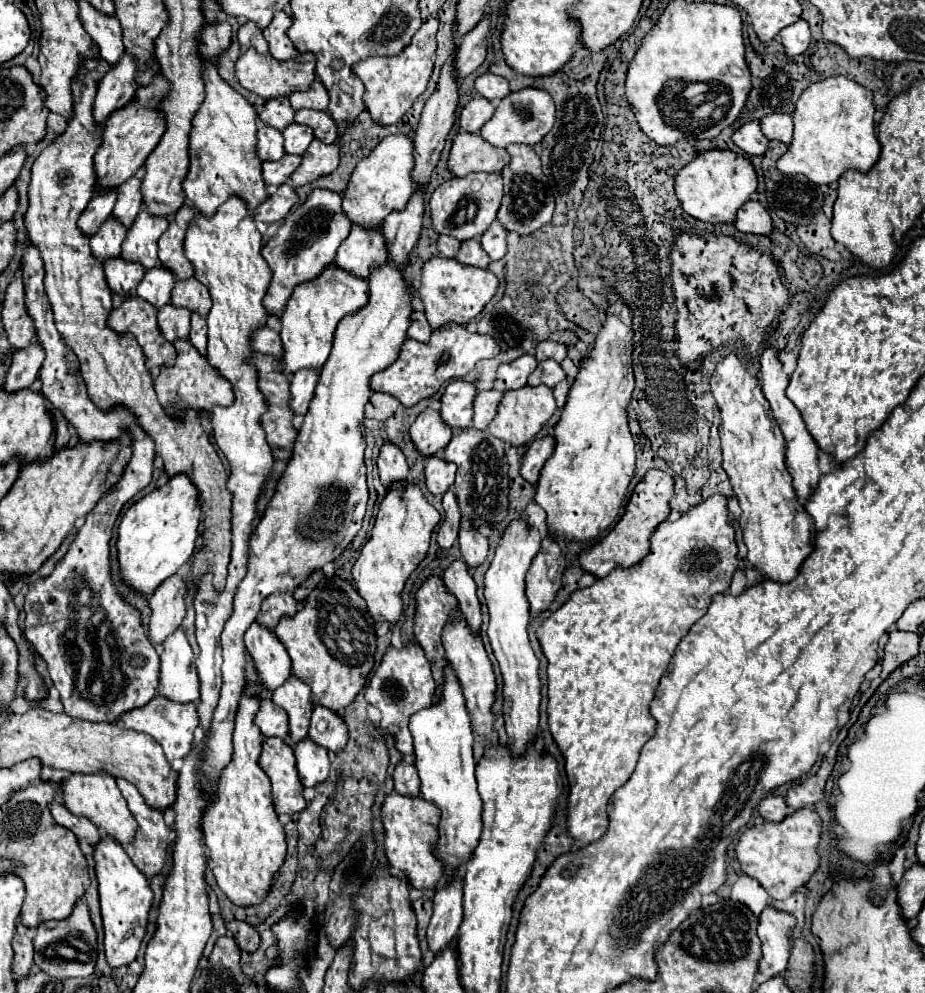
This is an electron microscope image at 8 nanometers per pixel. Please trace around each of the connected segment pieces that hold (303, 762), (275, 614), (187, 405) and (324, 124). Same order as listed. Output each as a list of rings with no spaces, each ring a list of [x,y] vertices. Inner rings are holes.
[[[301,741],[301,745],[295,745],[295,757],[297,757],[297,771],[303,787],[315,787],[323,783],[329,777],[329,751],[321,749],[319,745],[313,745],[313,741]]]
[[[275,593],[273,597],[269,597],[269,601],[265,601],[265,605],[261,605],[257,621],[267,629],[273,629],[281,617],[295,617],[297,611],[299,607],[291,593]]]
[[[177,341],[175,345],[177,349],[177,359],[171,367],[159,369],[153,381],[155,393],[159,397],[161,407],[169,413],[169,417],[179,417],[177,411],[185,411],[185,409],[193,409],[197,413],[207,413],[213,407],[221,405],[221,407],[229,407],[233,405],[233,389],[229,385],[229,381],[225,381],[223,377],[219,377],[217,369],[209,367],[207,357],[201,357],[191,345],[189,341]],[[171,409],[175,413],[171,413]]]
[[[301,109],[295,113],[293,121],[299,125],[311,127],[315,139],[319,139],[323,143],[333,143],[337,139],[337,125],[333,125],[333,119],[325,111]]]

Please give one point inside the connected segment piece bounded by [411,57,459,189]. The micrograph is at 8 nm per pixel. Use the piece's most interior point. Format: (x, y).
(437, 117)

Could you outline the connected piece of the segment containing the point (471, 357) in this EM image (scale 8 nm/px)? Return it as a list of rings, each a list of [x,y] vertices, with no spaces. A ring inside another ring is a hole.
[[[423,311],[411,313],[411,325],[407,329],[409,339],[403,341],[399,357],[387,369],[371,377],[371,389],[379,393],[389,393],[395,399],[399,399],[401,405],[413,407],[421,399],[435,395],[443,383],[465,377],[475,367],[477,361],[491,359],[499,353],[499,345],[493,341],[493,337],[481,335],[481,333],[469,333],[463,325],[457,325],[457,323],[449,323],[443,329],[435,329],[433,335],[431,331],[433,329]]]

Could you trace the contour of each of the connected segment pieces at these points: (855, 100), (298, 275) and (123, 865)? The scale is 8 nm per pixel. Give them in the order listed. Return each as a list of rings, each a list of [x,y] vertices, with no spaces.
[[[827,77],[823,81],[811,83],[795,103],[793,141],[789,143],[787,151],[777,159],[775,167],[783,175],[801,173],[809,181],[813,181],[815,185],[837,183],[841,173],[845,173],[845,169],[849,169],[849,167],[853,167],[857,171],[867,171],[869,167],[875,165],[875,161],[879,159],[879,151],[881,151],[877,135],[875,135],[873,113],[875,113],[873,93],[869,93],[869,89],[861,87],[859,83],[855,83],[855,81],[847,79],[847,77]]]
[[[315,189],[305,203],[297,205],[285,217],[283,227],[279,227],[261,249],[261,255],[273,275],[263,297],[263,307],[269,315],[277,317],[297,285],[319,277],[321,271],[333,263],[337,247],[347,239],[349,231],[351,221],[341,213],[341,195],[329,193],[329,189]]]
[[[103,835],[97,841],[97,845],[93,847],[93,859],[95,859],[95,877],[99,885],[97,891],[99,891],[101,917],[103,917],[105,957],[111,967],[123,967],[137,957],[139,945],[147,929],[147,915],[151,909],[153,891],[149,889],[145,875],[133,865],[129,855],[125,853],[123,845],[117,843],[113,837]]]

